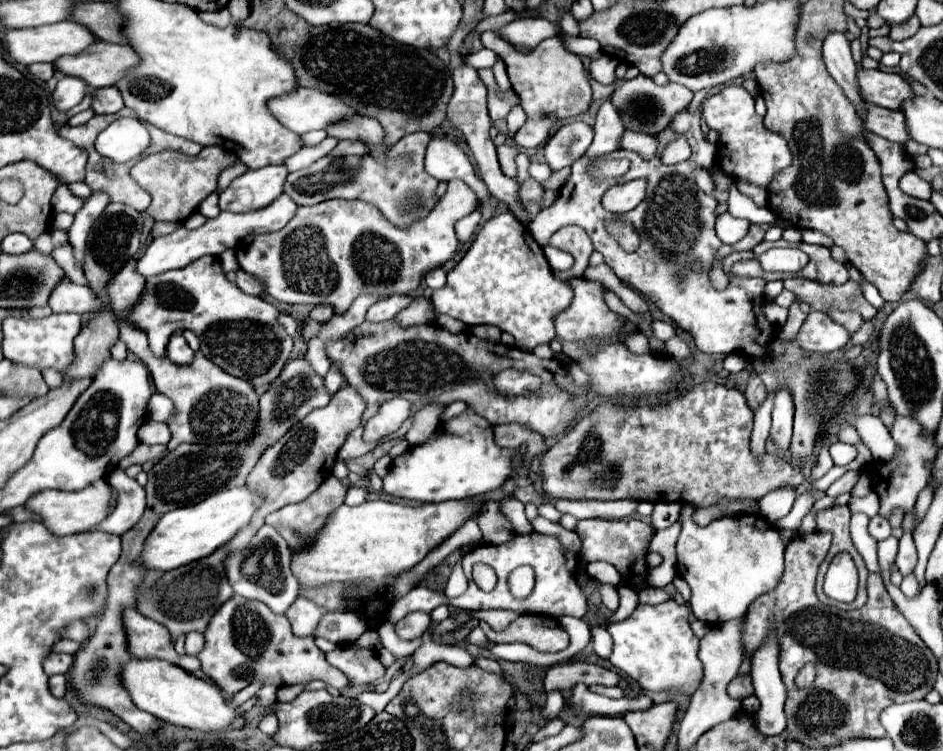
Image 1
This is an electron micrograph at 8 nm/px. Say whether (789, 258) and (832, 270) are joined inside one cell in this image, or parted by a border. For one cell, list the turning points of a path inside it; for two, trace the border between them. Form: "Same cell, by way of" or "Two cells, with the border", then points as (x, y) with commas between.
Two cells, with the border (791, 246), (801, 249), (809, 257), (808, 264), (796, 276)

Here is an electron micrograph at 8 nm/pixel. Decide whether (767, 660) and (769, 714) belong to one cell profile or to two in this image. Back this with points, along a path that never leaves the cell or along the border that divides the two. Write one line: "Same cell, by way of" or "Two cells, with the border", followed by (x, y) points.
Same cell, by way of (773, 688)

